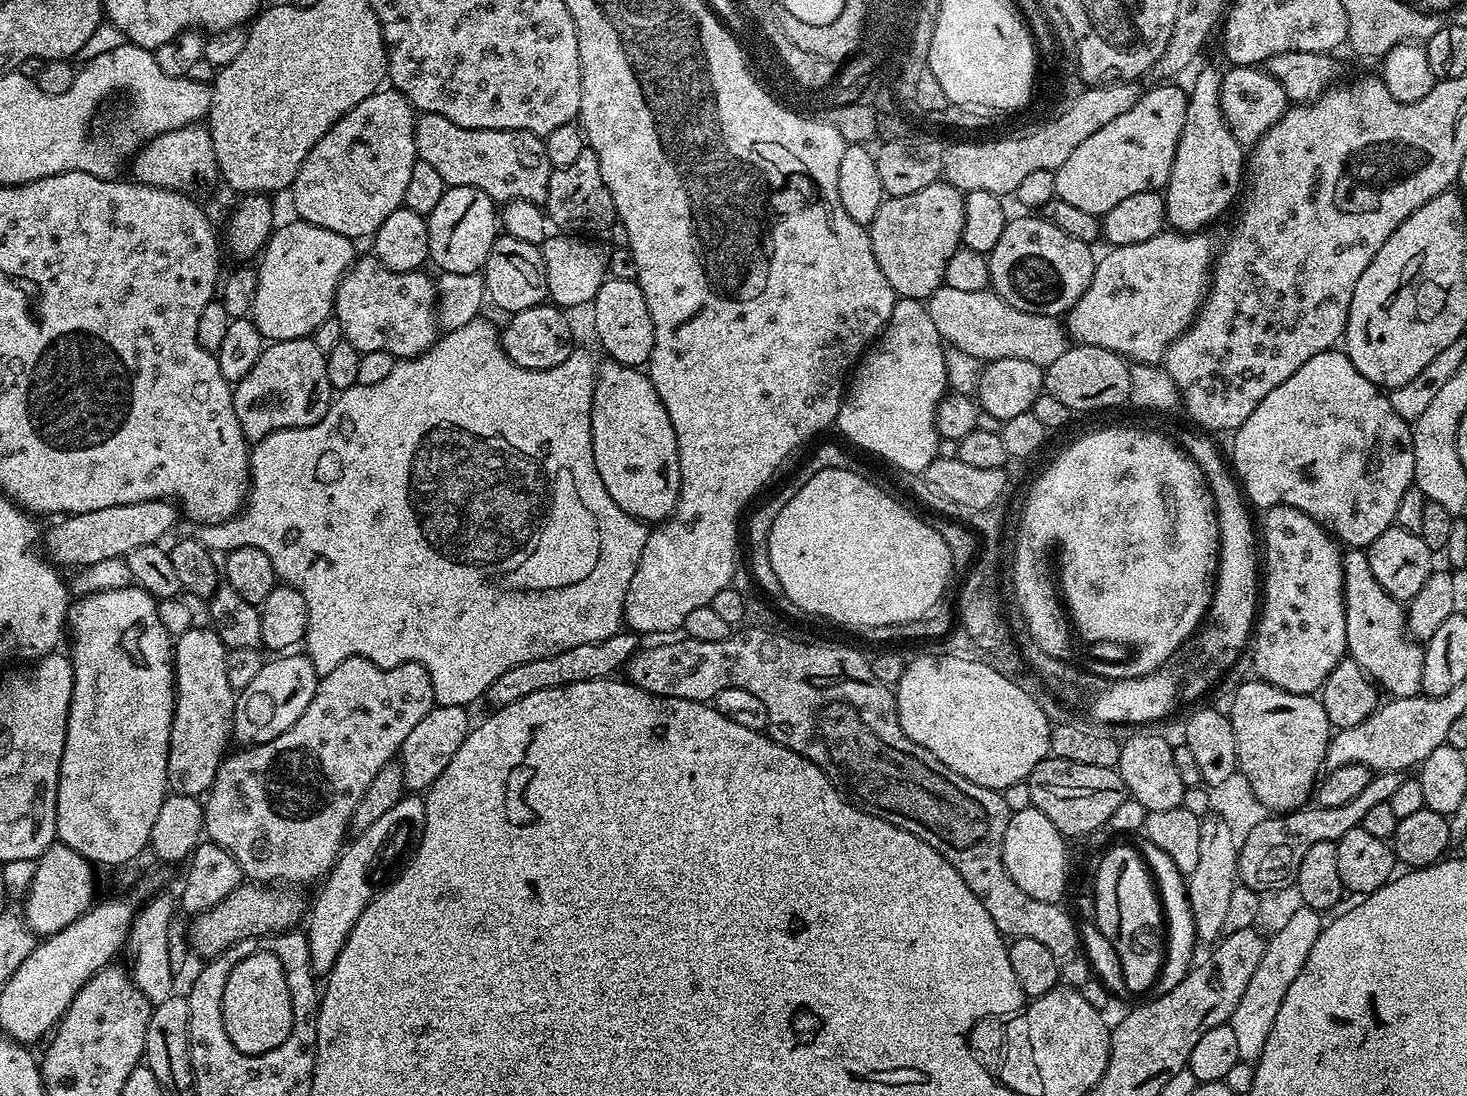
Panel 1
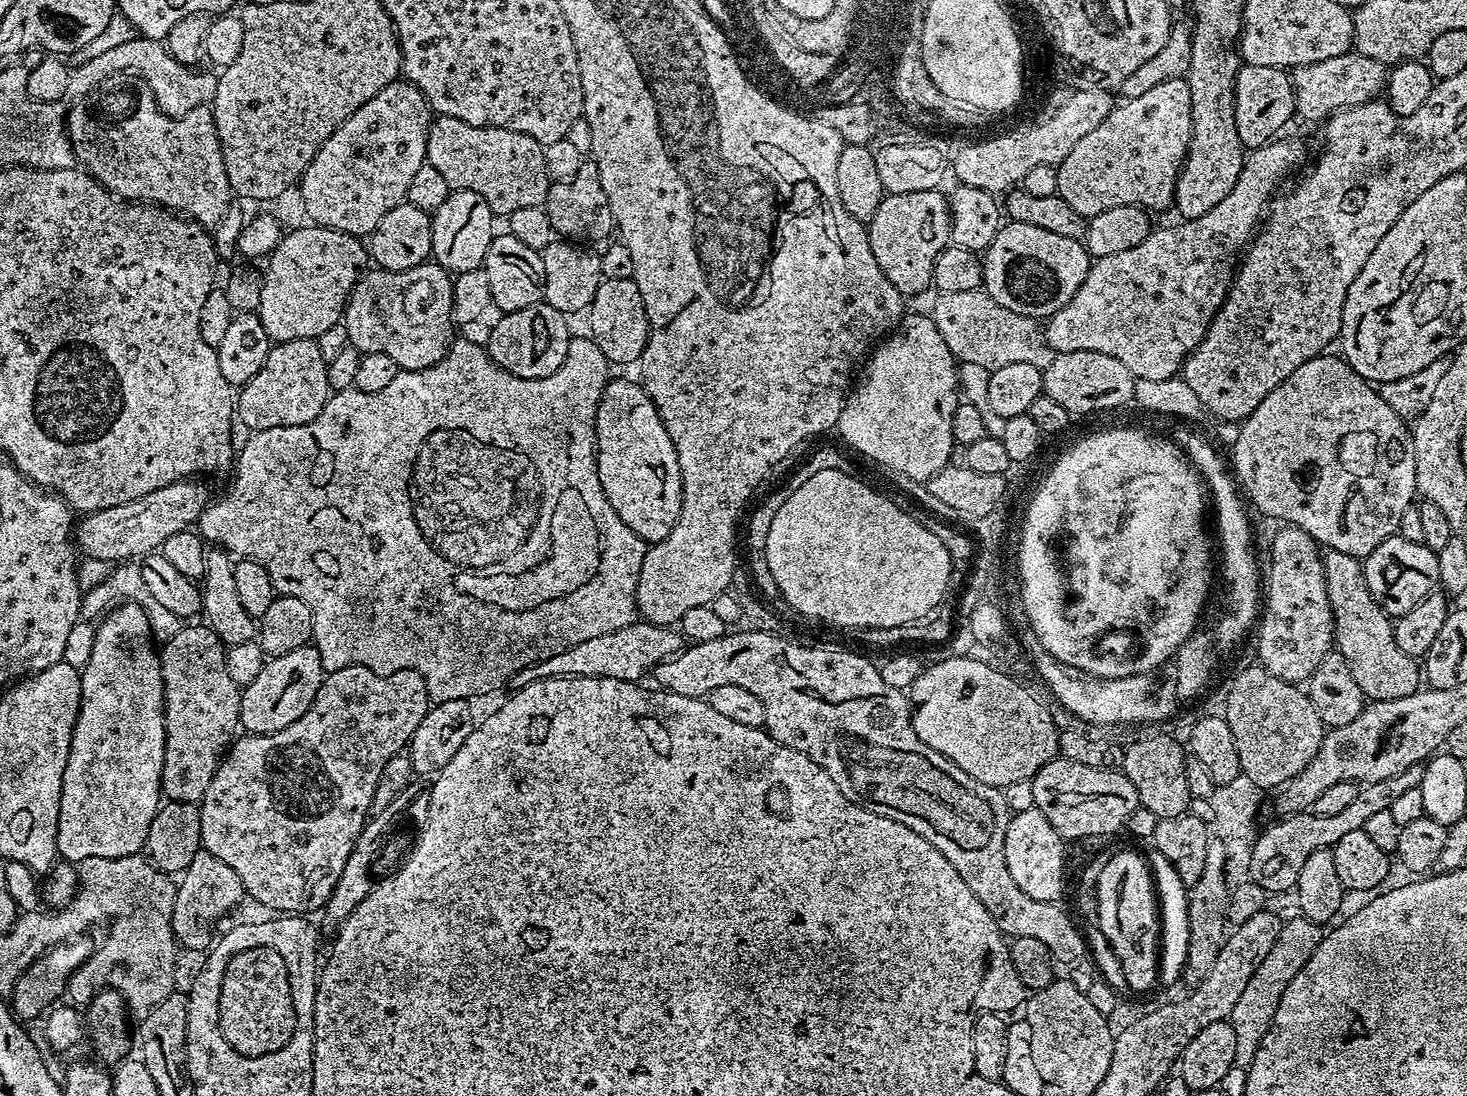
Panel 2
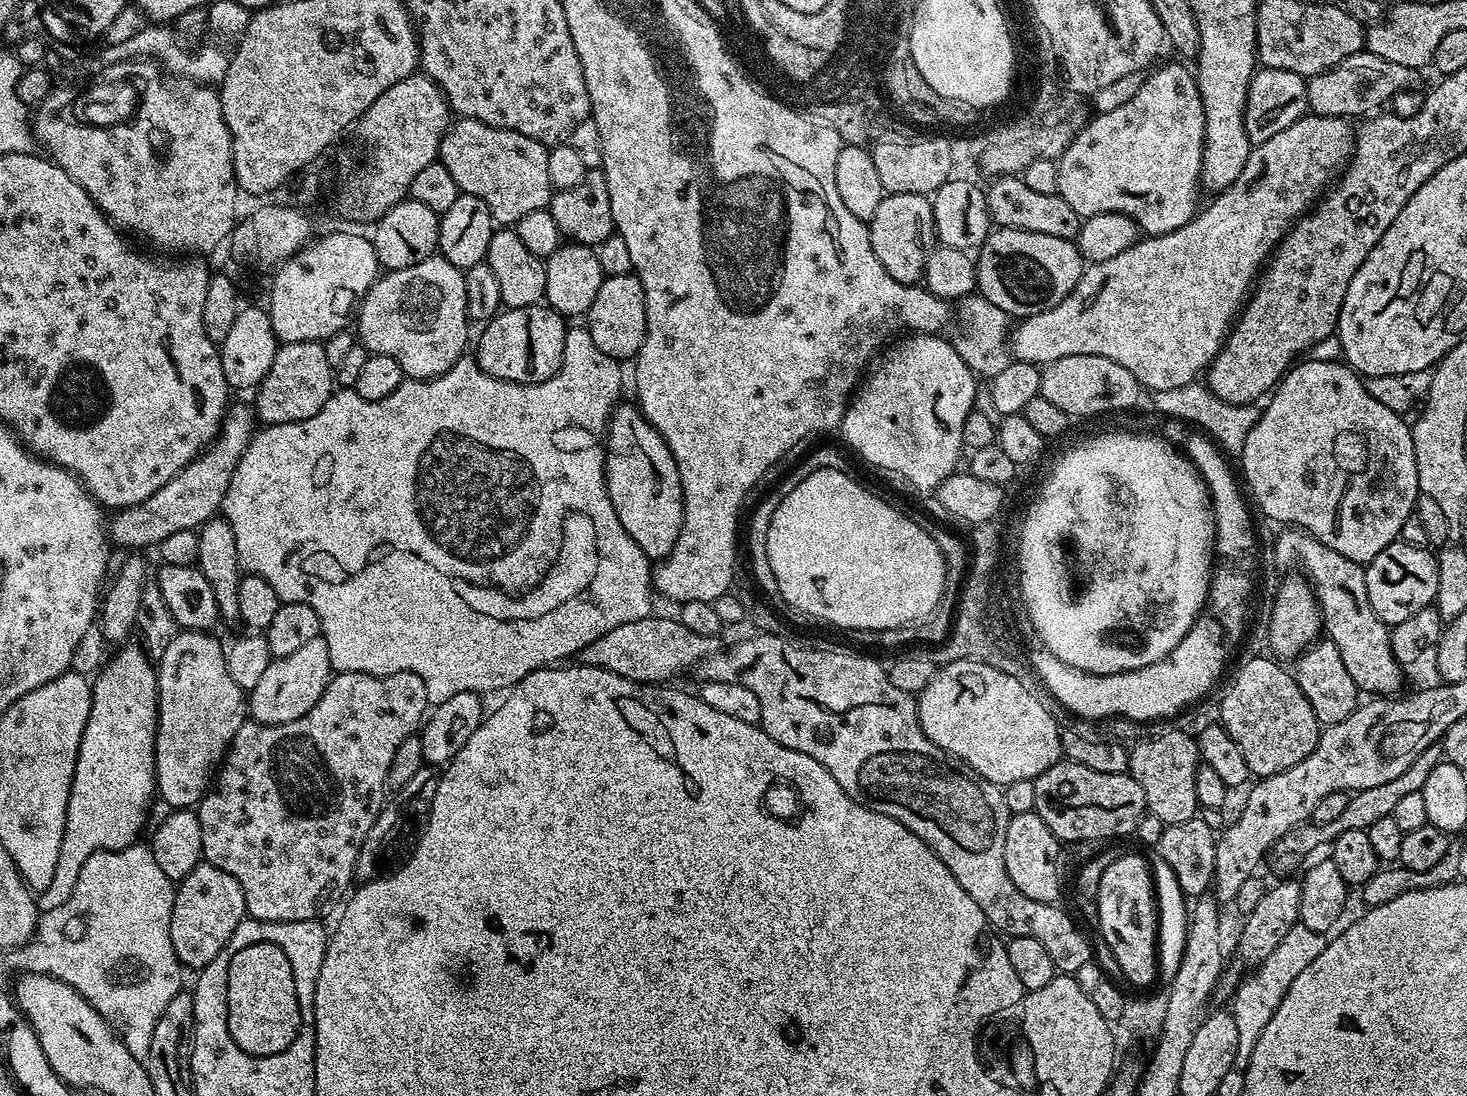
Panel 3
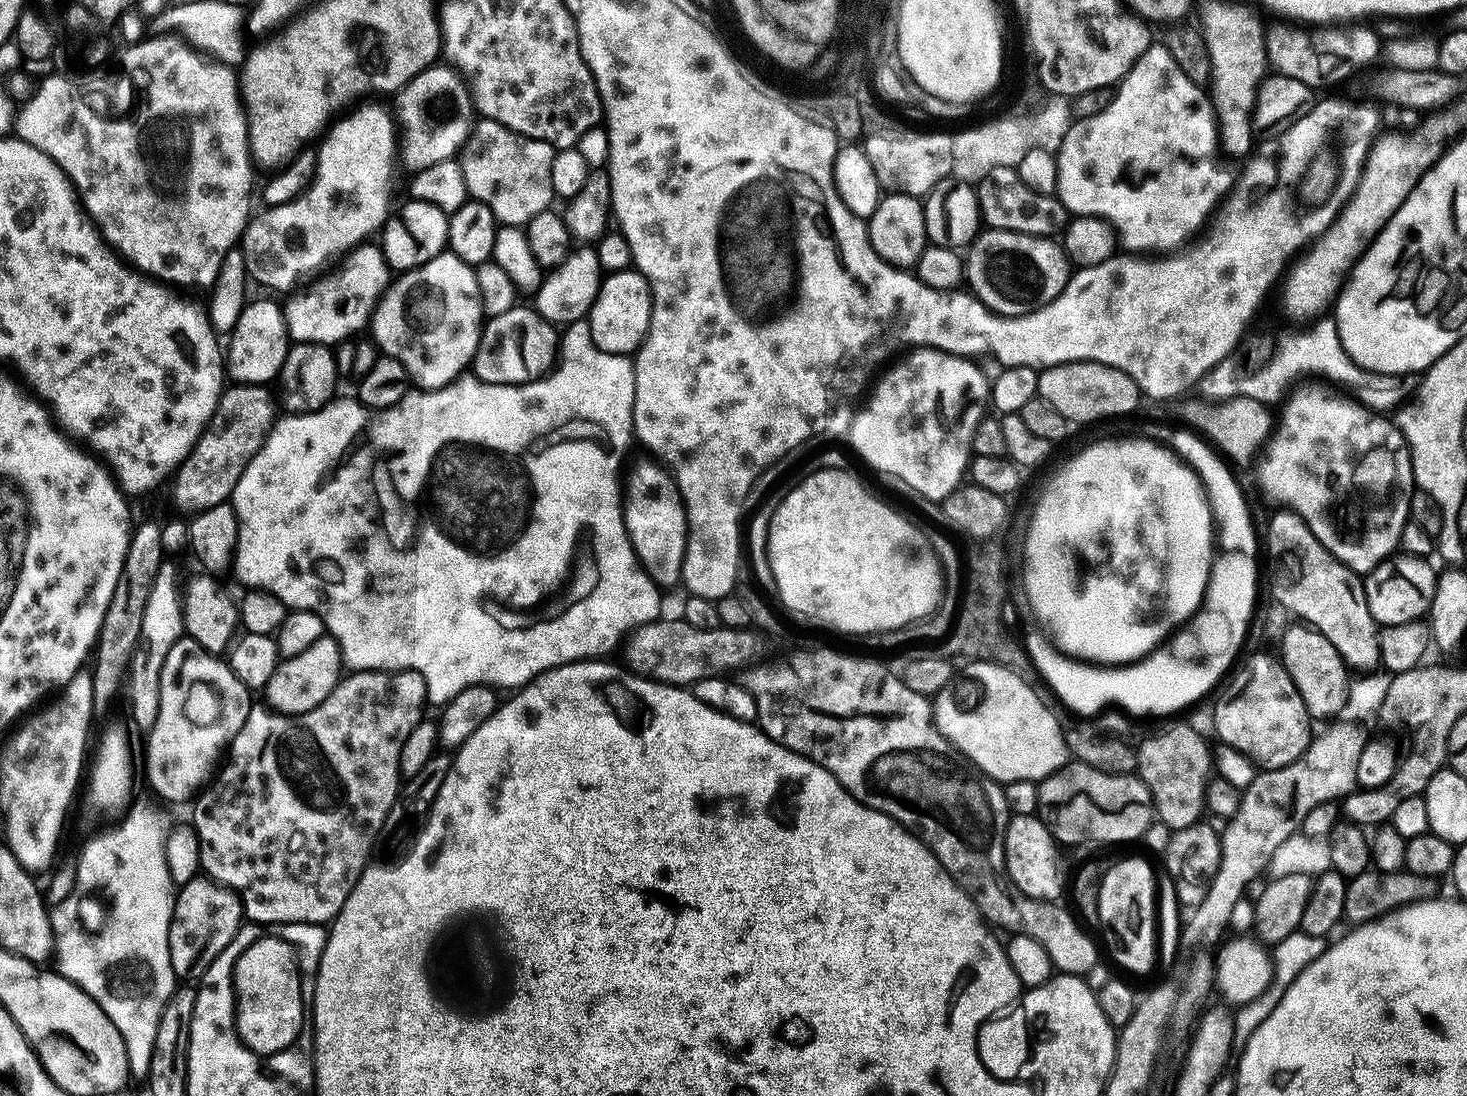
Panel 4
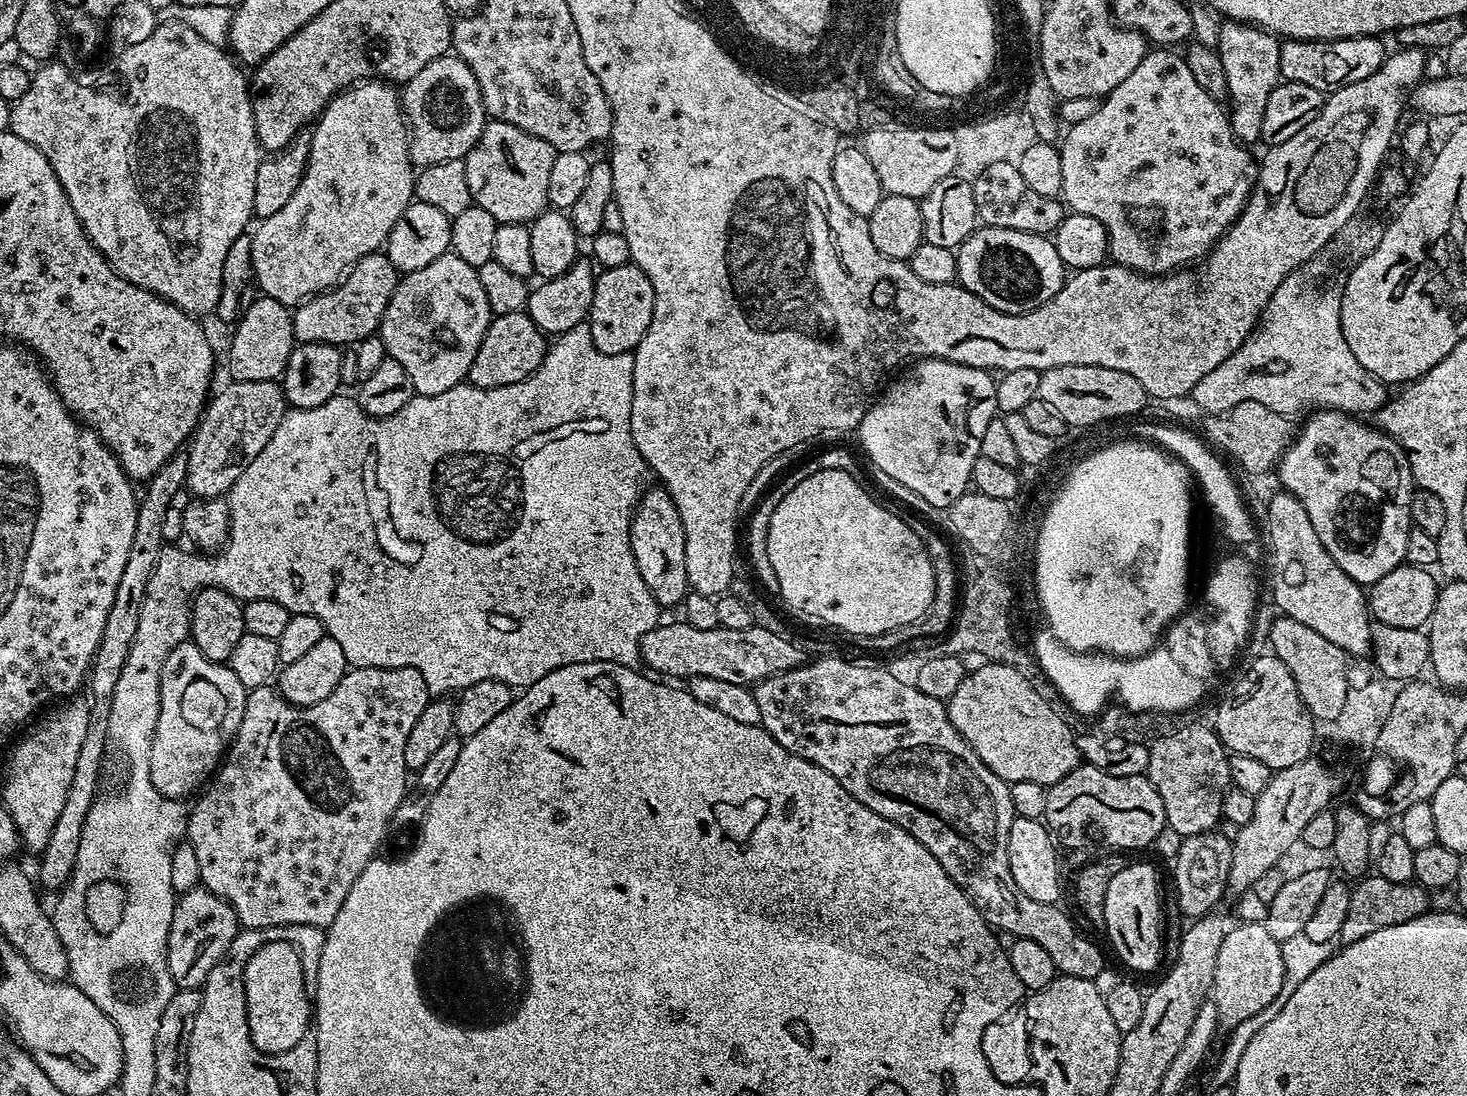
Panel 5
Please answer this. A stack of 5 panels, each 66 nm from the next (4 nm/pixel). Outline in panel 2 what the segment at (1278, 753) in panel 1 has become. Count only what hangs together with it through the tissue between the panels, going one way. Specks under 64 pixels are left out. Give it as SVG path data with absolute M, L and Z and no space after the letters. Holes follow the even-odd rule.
M1263 666L1255 667L1244 668L1233 678L1232 685L1228 688L1228 697L1224 700L1222 715L1230 726L1230 734L1234 734L1234 746L1238 746L1241 773L1248 775L1261 790L1275 790L1306 770L1314 754L1318 754L1318 746L1322 746L1326 729L1303 687L1270 674Z

